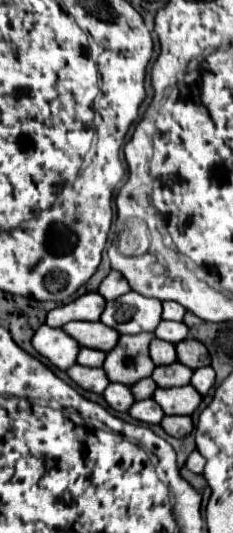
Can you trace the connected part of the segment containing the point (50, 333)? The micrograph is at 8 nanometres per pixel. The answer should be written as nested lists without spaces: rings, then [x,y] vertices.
[[[48,325],[38,327],[32,337],[32,347],[62,371],[76,363],[76,355],[80,351],[78,343],[72,337],[66,337],[62,329],[50,329]]]

